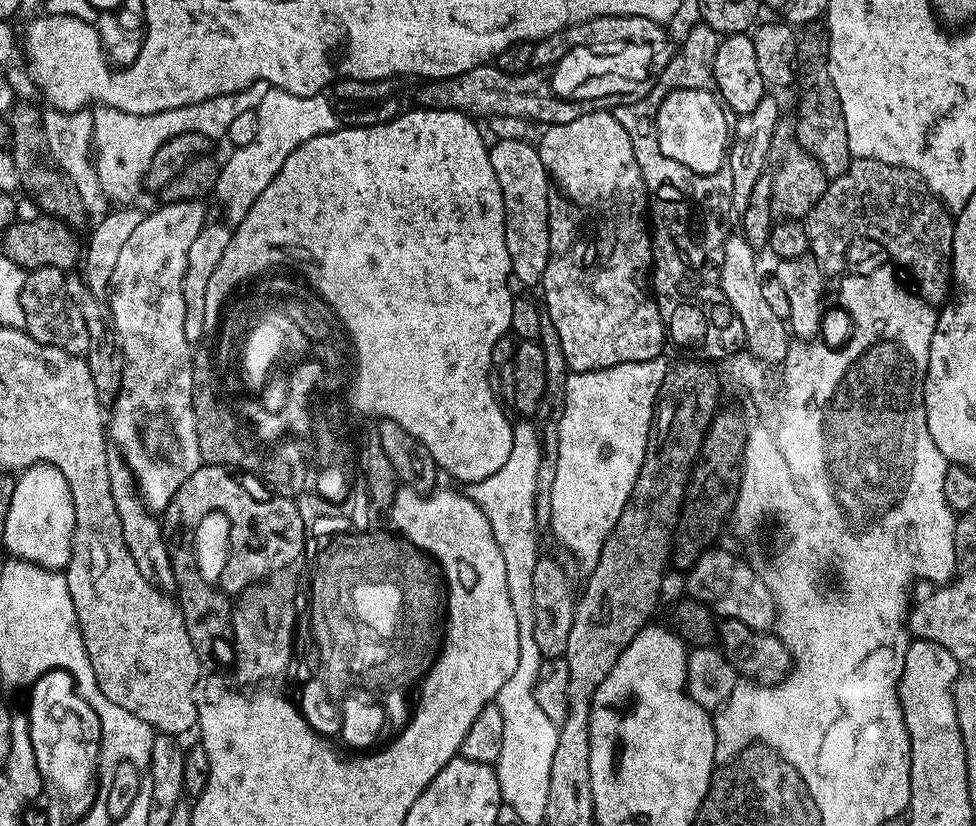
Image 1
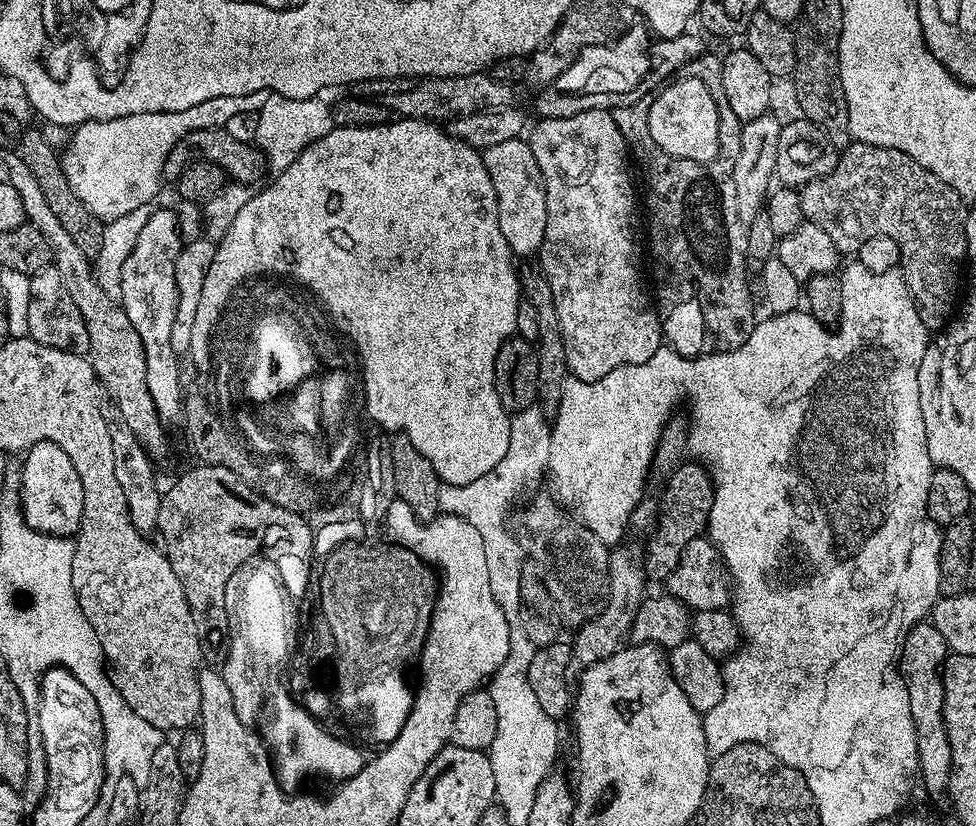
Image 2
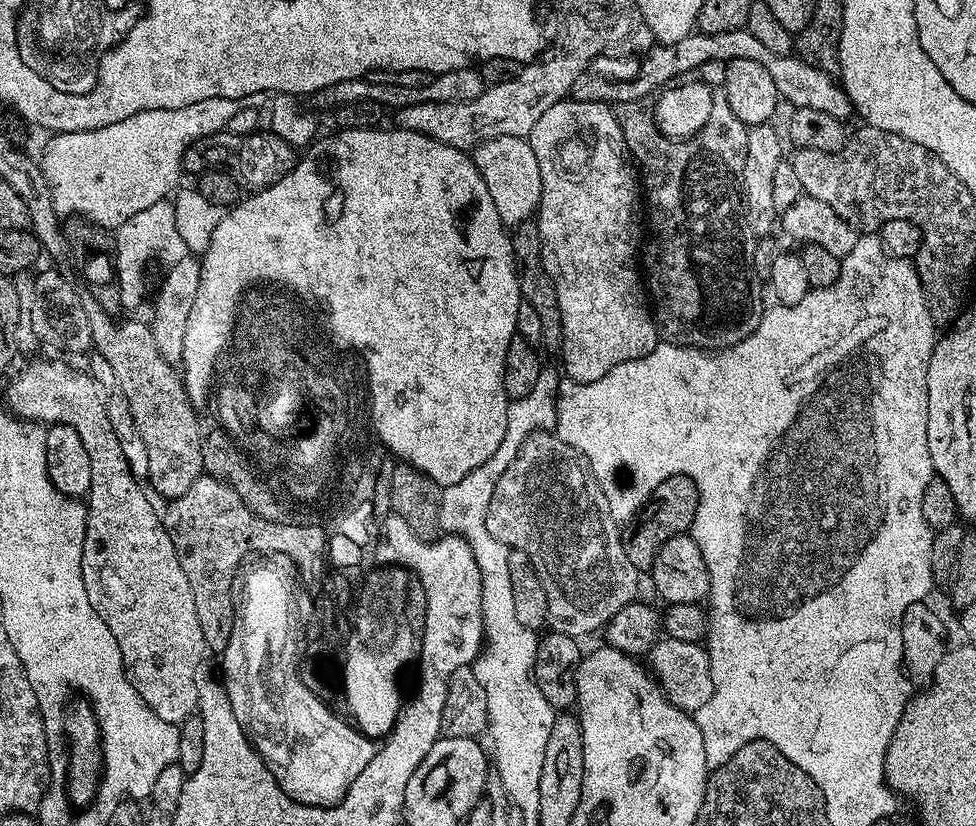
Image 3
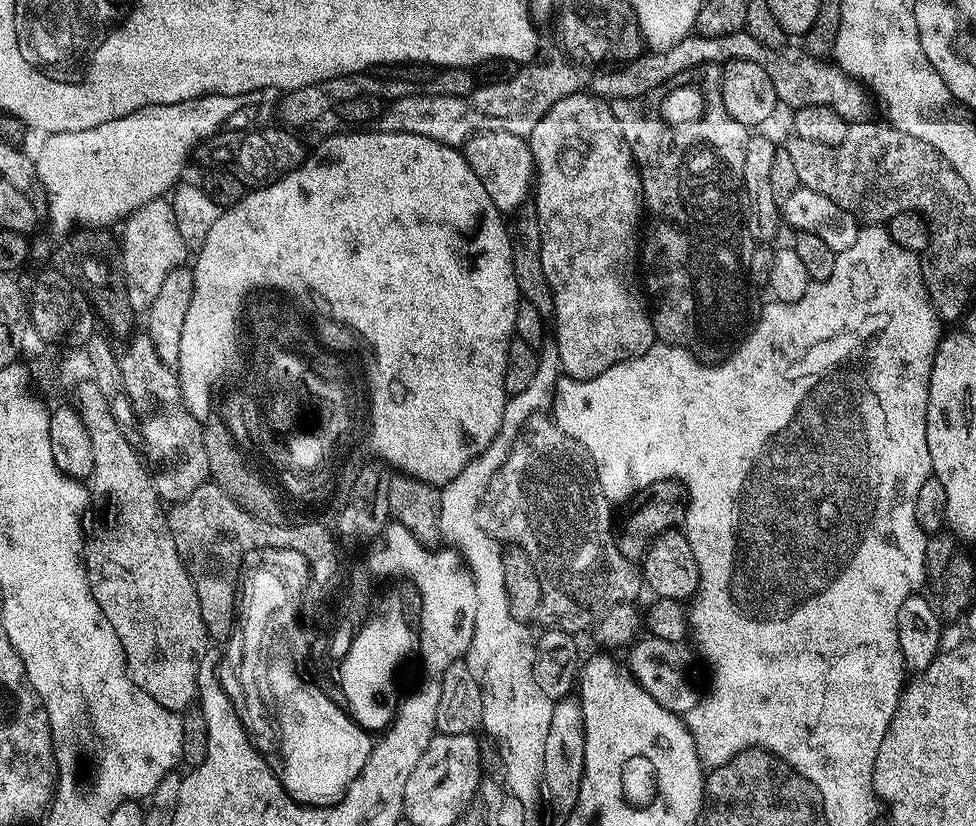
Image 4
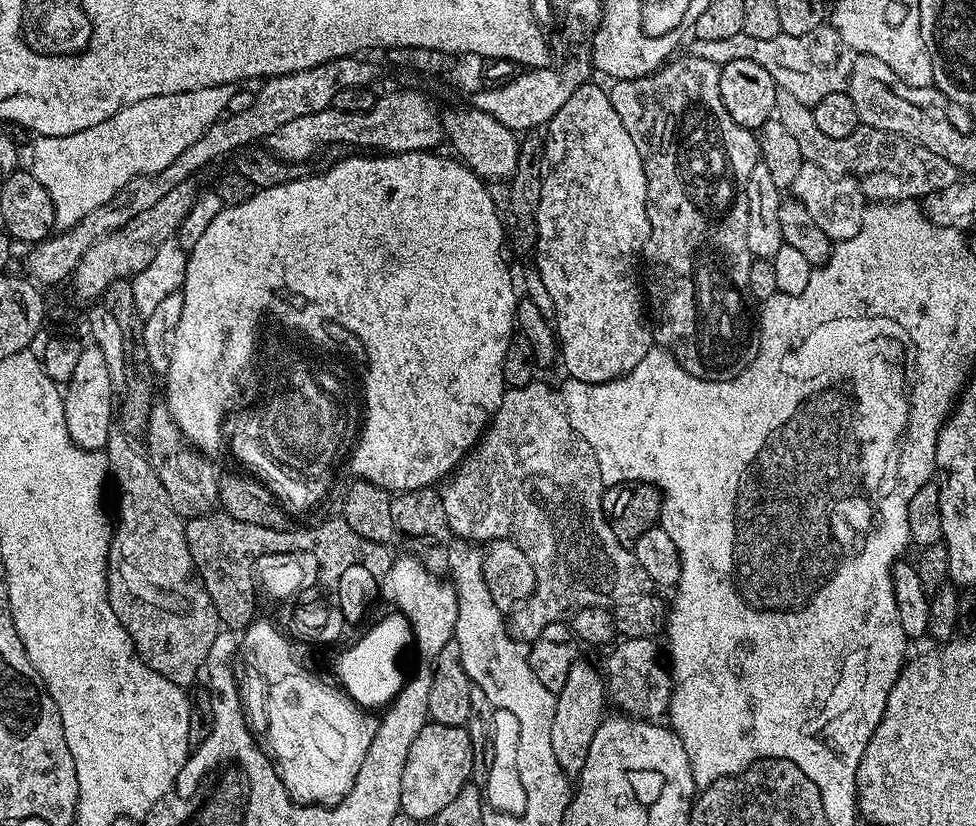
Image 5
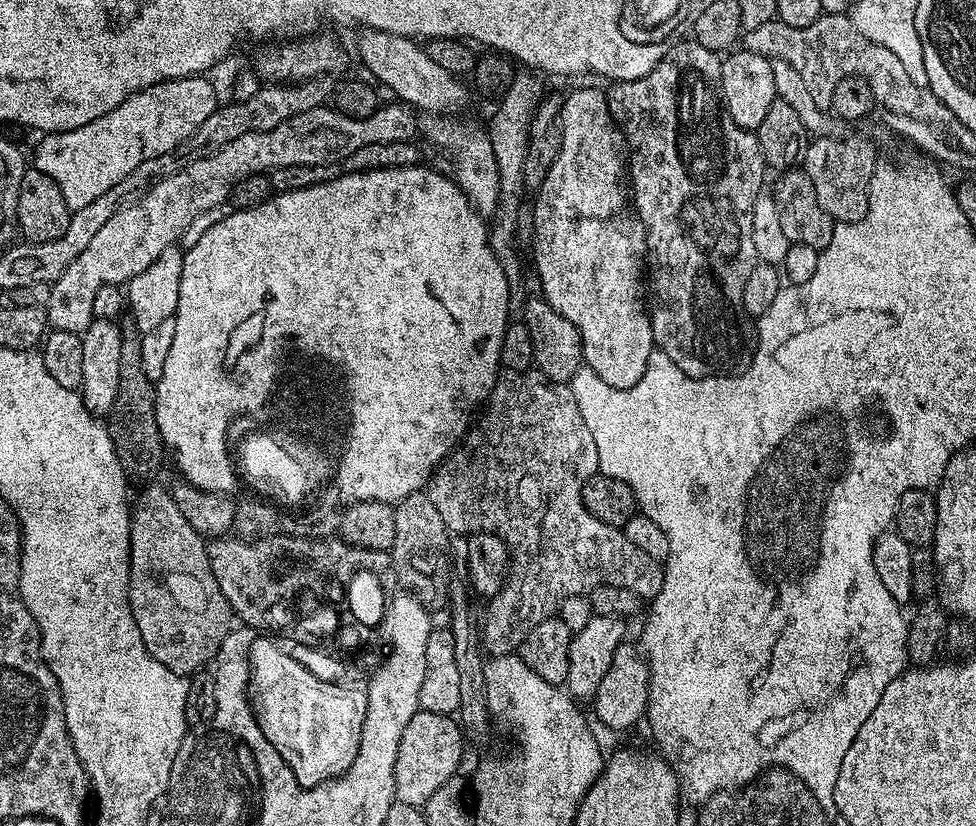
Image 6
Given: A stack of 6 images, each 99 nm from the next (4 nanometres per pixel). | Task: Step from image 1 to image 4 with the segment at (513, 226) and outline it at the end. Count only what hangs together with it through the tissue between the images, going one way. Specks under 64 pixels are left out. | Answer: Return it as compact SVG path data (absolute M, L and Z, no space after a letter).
M481 132L471 136L462 146L470 170L478 174L478 182L490 194L490 202L498 206L501 214L511 214L529 199L534 184L532 152L525 137L505 132Z

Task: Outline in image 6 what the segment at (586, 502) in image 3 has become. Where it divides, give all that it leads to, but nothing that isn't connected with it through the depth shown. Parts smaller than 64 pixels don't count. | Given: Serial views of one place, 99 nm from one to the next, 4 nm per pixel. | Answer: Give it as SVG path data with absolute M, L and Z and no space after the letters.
M535 370L526 372L505 371L497 376L496 385L492 387L492 393L488 395L482 411L475 417L468 433L433 472L432 479L426 485L426 491L430 502L434 502L434 507L437 508L442 522L446 522L449 533L489 532L498 538L502 538L502 542L510 553L510 564L514 569L514 579L505 580L502 591L487 601L488 613L484 616L484 624L482 620L482 648L489 657L513 655L519 649L520 643L526 638L526 634L530 634L530 630L534 630L534 626L538 626L538 622L549 620L559 613L561 602L571 596L590 594L599 584L613 584L614 586L622 586L626 590L634 590L634 594L638 594L641 601L644 602L650 602L662 590L664 585L663 563L650 558L650 554L644 553L643 550L638 550L638 546L634 546L634 542L630 542L630 538L626 538L621 529L594 518L594 514L590 514L590 510L586 510L582 498L584 484L591 476L595 476L599 472L598 446L594 446L594 434L590 434L589 428L586 427L586 422L578 410L578 402L574 402L571 387L568 384L559 384L553 380L546 380Z

